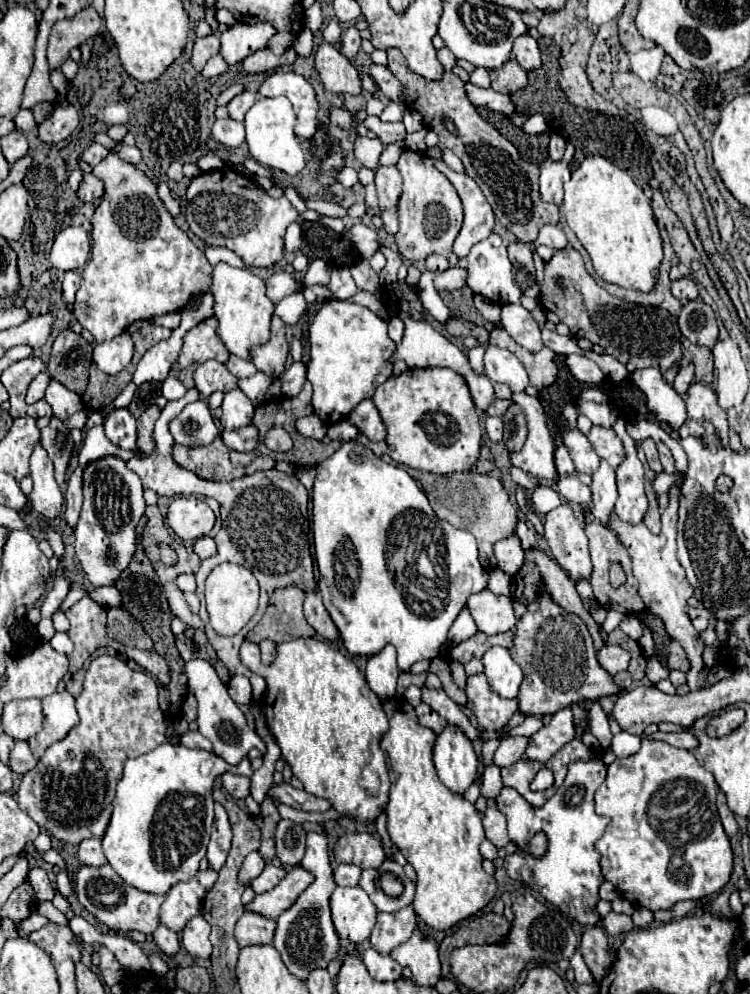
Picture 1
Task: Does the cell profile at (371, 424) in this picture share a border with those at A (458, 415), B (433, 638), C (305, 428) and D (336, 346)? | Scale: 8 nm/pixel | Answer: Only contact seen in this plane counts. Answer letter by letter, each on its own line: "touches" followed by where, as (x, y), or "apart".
A: touches (380, 416)
B: touches (353, 425)
C: apart
D: touches (357, 404)

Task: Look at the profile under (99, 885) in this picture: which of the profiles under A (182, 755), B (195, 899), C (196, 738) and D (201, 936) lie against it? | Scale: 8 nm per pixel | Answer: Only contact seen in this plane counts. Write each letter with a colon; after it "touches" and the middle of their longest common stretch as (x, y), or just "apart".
A: touches (132, 885)
B: touches (159, 910)
C: apart
D: apart

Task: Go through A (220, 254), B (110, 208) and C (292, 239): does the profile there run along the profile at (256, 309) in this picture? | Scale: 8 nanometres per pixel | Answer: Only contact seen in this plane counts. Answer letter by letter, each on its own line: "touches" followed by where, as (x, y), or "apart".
A: touches (231, 265)
B: touches (211, 279)
C: apart

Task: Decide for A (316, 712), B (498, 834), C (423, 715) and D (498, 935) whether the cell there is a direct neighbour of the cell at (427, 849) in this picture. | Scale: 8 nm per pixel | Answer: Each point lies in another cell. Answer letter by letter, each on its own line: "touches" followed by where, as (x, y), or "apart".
A: touches (384, 753)
B: touches (483, 826)
C: touches (421, 724)
D: touches (471, 916)

